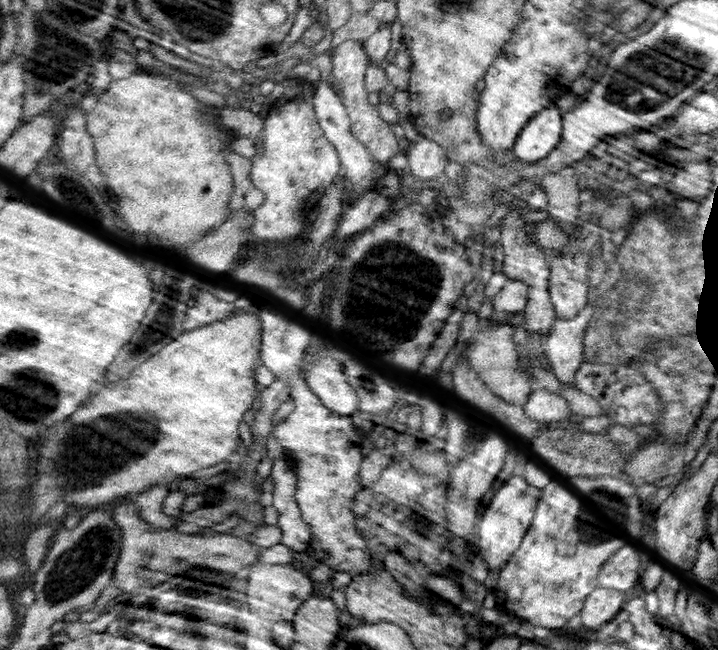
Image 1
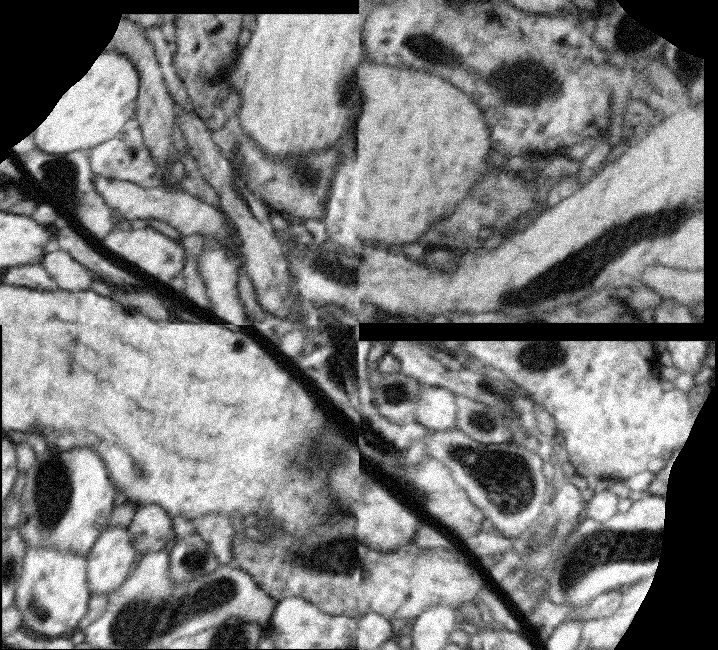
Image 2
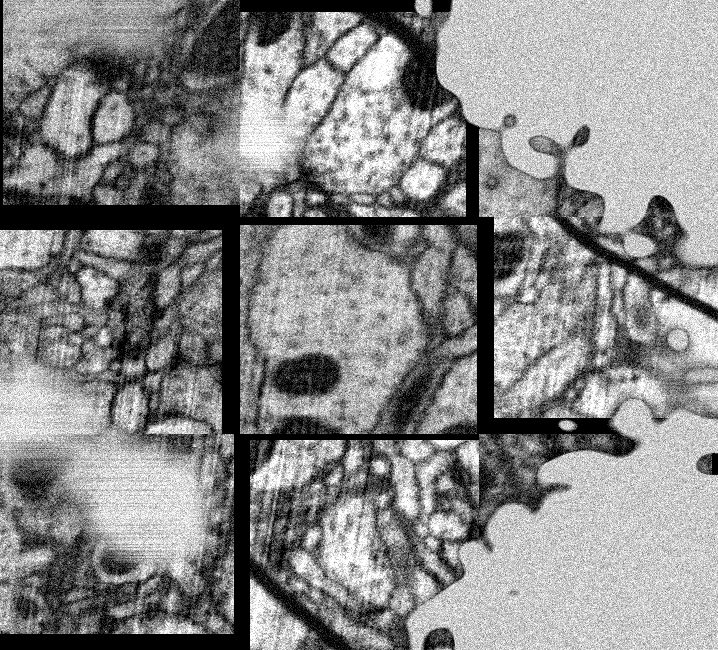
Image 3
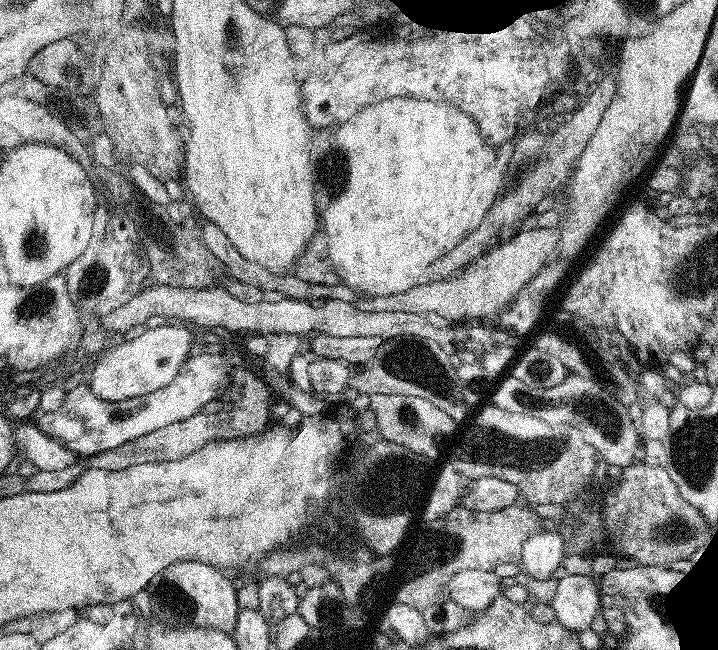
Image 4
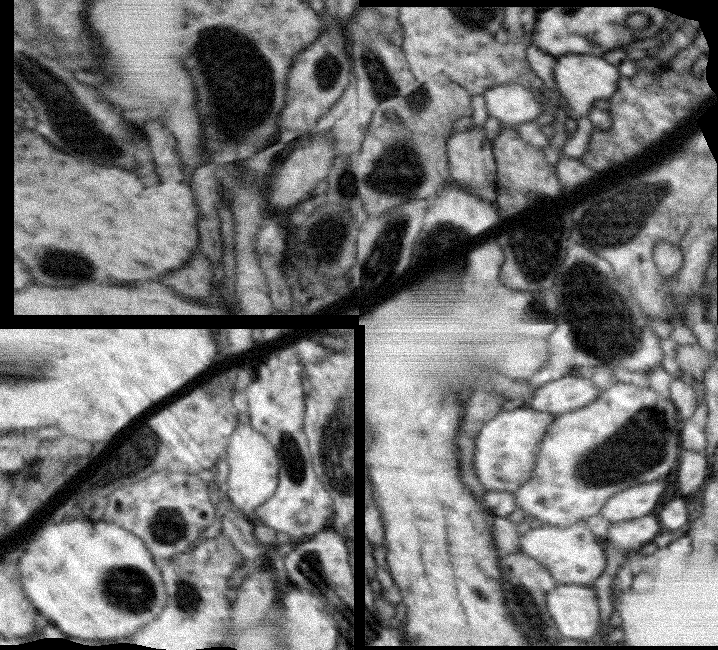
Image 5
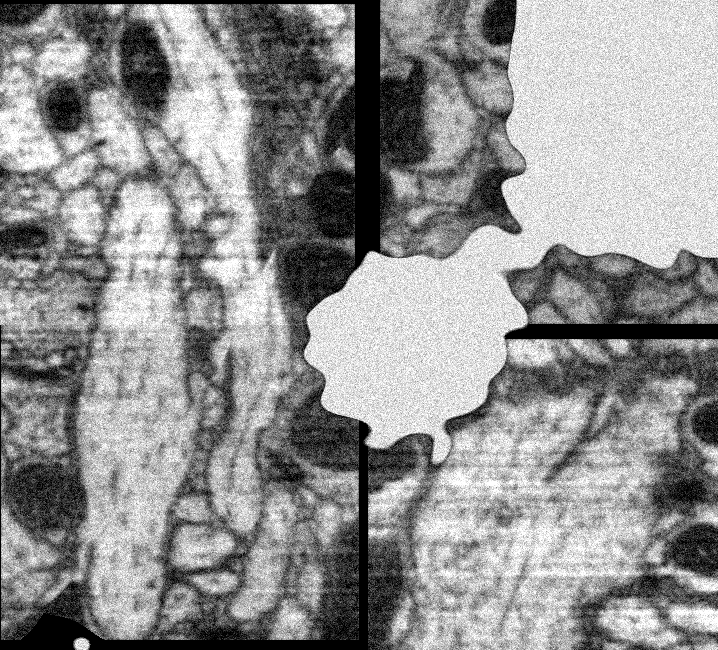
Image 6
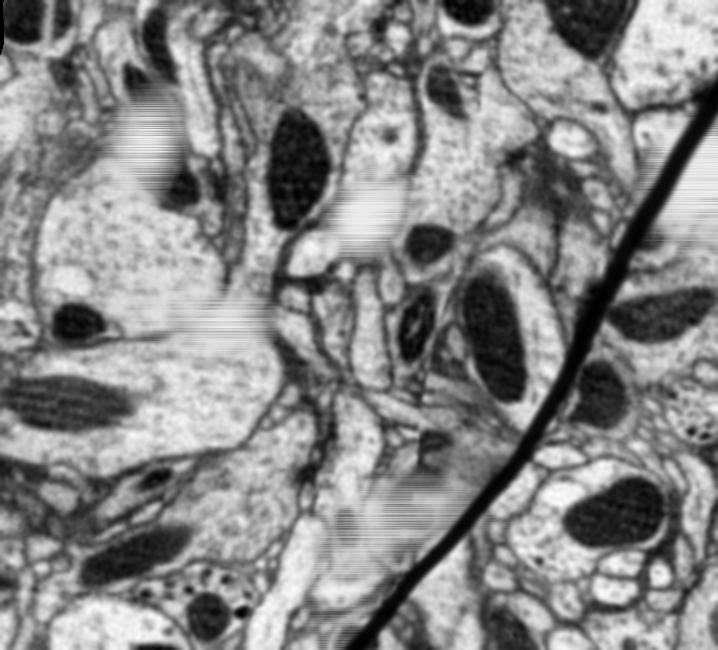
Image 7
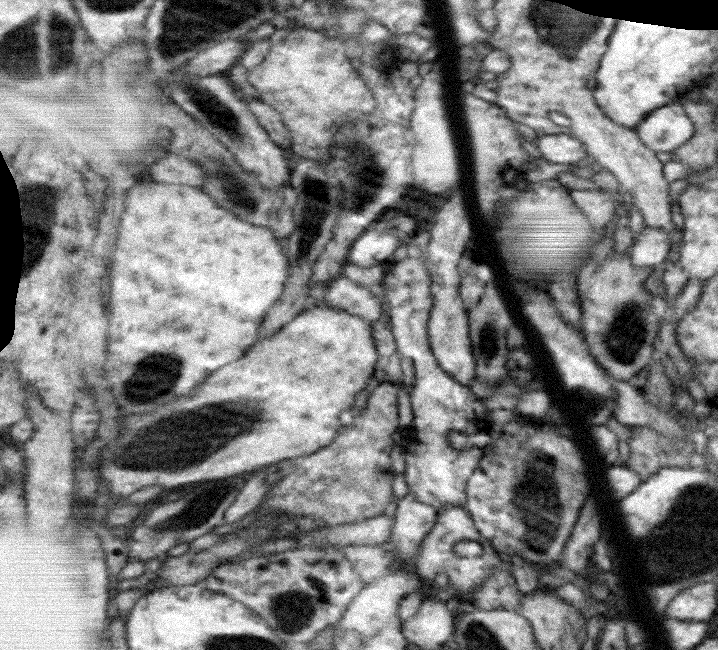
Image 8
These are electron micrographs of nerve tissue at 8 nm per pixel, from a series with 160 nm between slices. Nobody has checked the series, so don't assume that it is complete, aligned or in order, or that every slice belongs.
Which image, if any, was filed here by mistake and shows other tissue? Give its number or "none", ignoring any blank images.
6

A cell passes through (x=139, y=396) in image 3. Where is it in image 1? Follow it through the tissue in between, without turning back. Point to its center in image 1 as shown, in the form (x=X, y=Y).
(x=318, y=623)

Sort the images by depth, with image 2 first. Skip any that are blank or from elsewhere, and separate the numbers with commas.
2, 4, 5, 7, 8, 1, 3

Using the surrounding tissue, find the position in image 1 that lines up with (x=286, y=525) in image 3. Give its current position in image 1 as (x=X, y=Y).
(x=234, y=93)

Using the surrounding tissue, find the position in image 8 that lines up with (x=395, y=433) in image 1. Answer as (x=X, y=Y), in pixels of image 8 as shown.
(x=517, y=422)

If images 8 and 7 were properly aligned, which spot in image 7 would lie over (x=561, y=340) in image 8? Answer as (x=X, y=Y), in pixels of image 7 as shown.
(x=538, y=346)

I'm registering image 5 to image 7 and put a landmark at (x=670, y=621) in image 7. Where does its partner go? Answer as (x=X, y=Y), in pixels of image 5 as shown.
(x=680, y=556)

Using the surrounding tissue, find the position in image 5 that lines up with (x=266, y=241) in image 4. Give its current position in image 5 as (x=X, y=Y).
(x=151, y=360)

